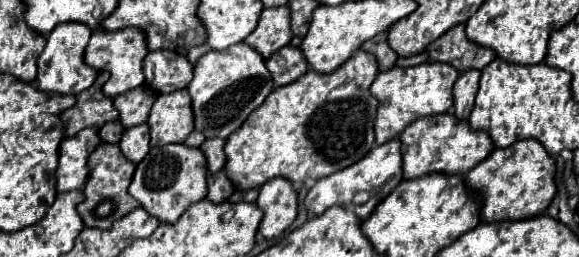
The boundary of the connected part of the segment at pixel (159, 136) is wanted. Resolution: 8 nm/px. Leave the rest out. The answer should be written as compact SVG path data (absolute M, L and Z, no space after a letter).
M180 89L170 95L160 95L152 105L148 125L150 125L152 147L182 143L194 131L190 93L186 89Z

